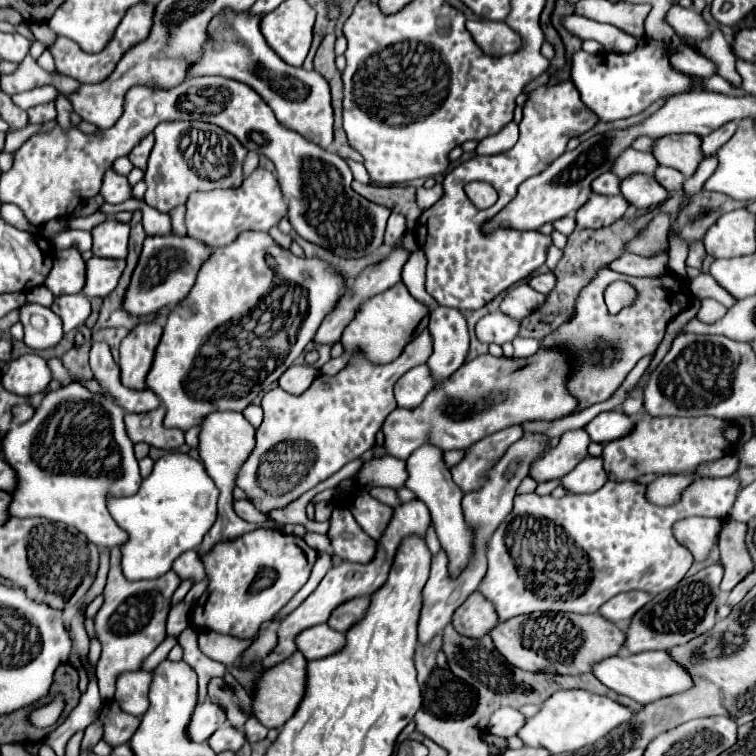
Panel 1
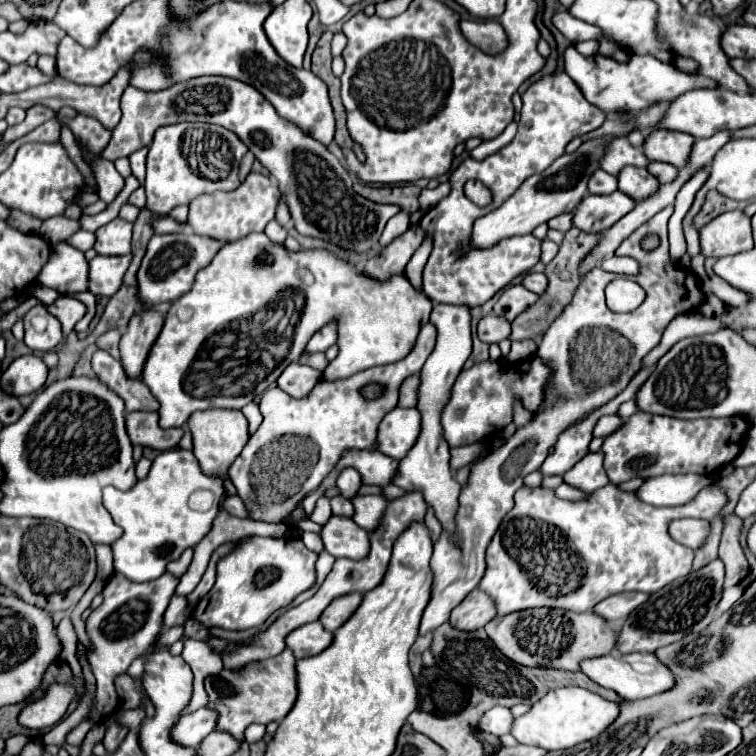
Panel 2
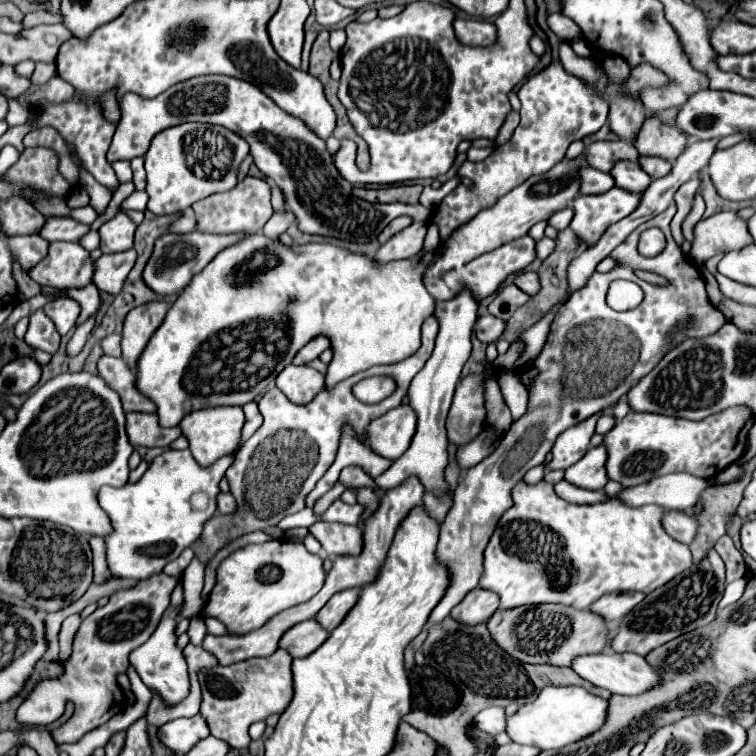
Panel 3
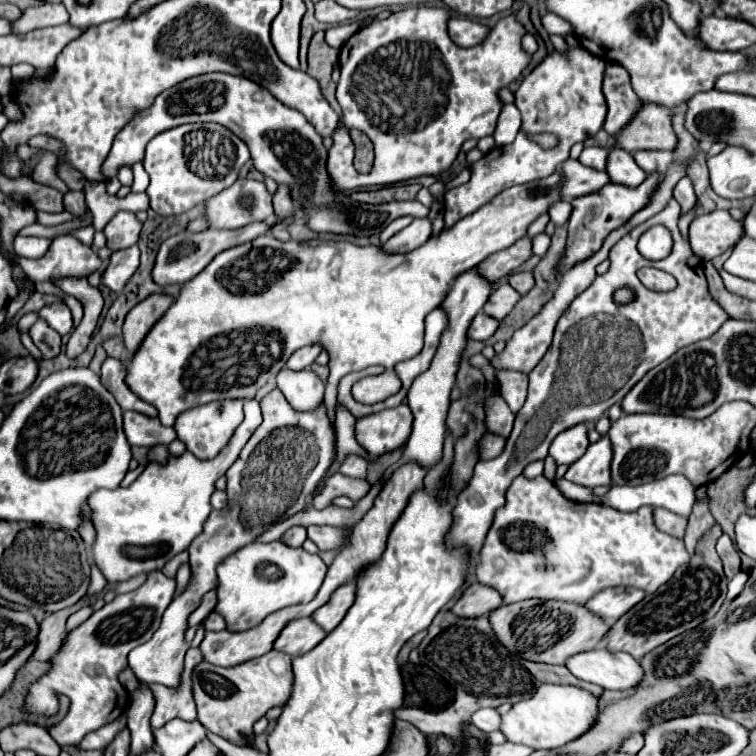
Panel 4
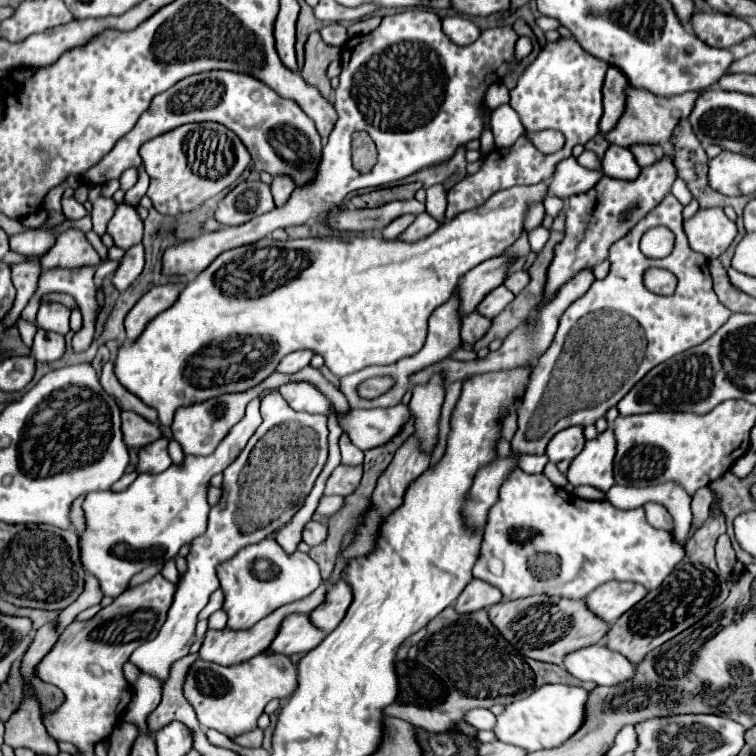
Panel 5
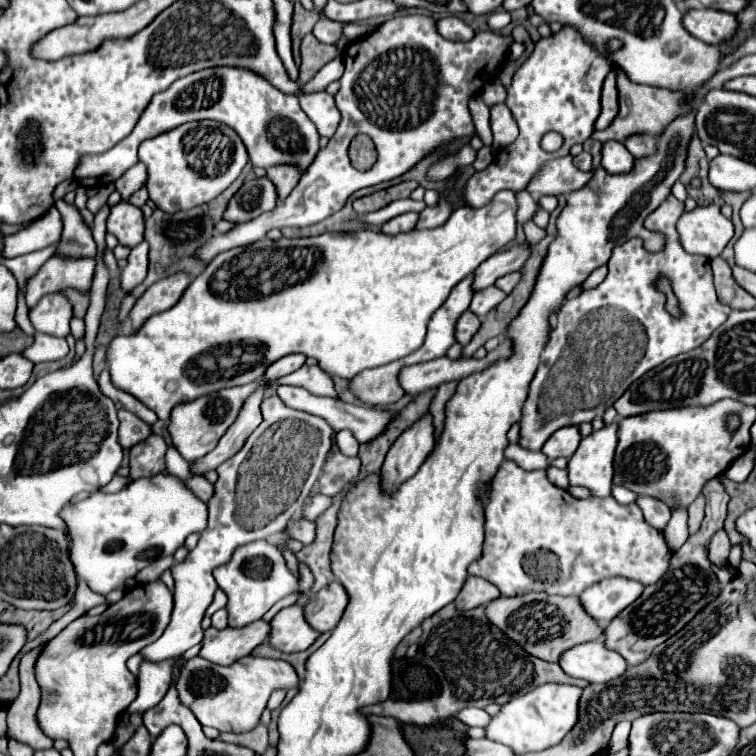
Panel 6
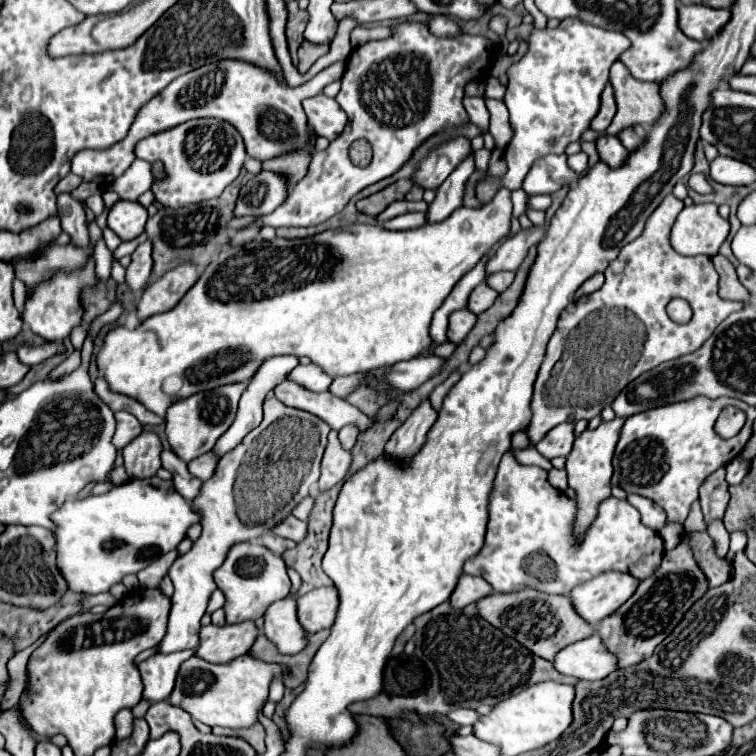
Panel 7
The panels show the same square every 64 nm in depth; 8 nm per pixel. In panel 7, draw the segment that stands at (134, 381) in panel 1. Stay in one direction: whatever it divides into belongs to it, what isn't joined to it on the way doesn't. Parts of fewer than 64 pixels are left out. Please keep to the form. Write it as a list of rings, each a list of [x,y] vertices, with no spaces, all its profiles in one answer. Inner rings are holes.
[[[182,264],[182,266],[166,272],[154,284],[150,284],[144,290],[144,294],[136,306],[138,322],[174,308],[180,302],[180,298],[192,288],[192,284],[198,280],[198,276],[200,274],[196,272],[194,264]]]

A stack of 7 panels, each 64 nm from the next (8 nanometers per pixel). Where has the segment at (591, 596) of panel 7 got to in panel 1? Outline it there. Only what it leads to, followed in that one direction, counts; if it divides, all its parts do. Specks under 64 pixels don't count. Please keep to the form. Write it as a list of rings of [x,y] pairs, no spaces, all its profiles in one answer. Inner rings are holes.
[[[624,592],[624,594],[618,594],[614,598],[610,598],[602,608],[600,608],[600,614],[606,616],[608,620],[612,622],[630,622],[632,616],[644,608],[644,604],[648,604],[650,600],[650,594],[648,592]]]

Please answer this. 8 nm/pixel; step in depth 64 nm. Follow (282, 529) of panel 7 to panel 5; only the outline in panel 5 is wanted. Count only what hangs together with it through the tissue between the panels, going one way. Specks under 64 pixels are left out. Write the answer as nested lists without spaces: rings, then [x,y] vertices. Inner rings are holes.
[[[310,520],[306,526],[304,526],[304,532],[302,532],[302,540],[310,546],[316,546],[316,544],[322,544],[324,542],[324,536],[328,536],[328,528],[326,524],[318,524],[314,520]]]

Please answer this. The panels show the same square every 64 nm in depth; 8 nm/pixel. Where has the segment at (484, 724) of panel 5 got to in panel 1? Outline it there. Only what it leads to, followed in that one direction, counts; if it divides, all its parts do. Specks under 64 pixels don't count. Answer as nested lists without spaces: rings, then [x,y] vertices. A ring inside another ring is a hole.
[[[500,708],[490,718],[490,734],[510,738],[516,736],[518,730],[524,726],[524,714],[516,708]]]

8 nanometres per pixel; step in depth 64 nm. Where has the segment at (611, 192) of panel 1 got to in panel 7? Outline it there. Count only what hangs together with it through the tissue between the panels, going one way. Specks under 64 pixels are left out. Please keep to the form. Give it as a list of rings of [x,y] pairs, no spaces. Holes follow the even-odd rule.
[[[552,154],[552,156],[540,158],[532,166],[532,170],[528,172],[528,176],[522,184],[526,194],[528,196],[554,194],[562,186],[574,186],[582,174],[572,172],[572,168],[568,168],[566,160],[568,160],[566,154],[560,154],[560,156]]]

